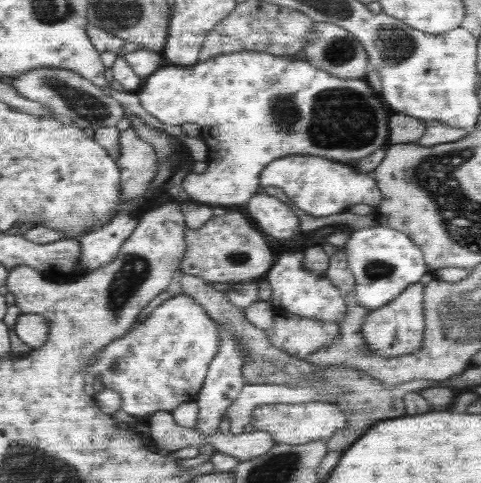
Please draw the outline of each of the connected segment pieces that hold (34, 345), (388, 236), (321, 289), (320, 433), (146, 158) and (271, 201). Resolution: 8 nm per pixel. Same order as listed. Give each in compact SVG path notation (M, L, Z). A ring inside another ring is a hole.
M21 313L14 326L18 338L32 350L45 346L49 340L49 330L49 320L44 315L34 313Z
M380 224L353 232L343 251L347 256L348 267L356 279L356 304L366 310L382 308L410 284L419 282L424 274L430 273L421 248L409 236Z
M284 252L284 254L280 254L276 264L263 277L272 288L270 303L276 311L288 311L292 315L298 315L305 319L336 322L338 324L338 321L346 313L346 302L344 302L338 288L326 276L319 277L302 269L303 259L302 252Z
M320 400L296 404L264 404L256 406L251 414L254 429L268 431L274 441L286 444L306 444L314 440L328 440L338 430L347 426L347 418L334 404Z
M129 127L125 131L120 131L119 137L120 144L120 158L116 163L121 169L121 193L125 199L131 199L132 197L140 197L151 188L150 182L156 175L156 168L158 168L158 157L156 151L154 151L153 145L147 140L142 140L142 137L138 136L134 127Z
M258 192L244 206L245 212L259 231L267 237L292 238L299 227L299 218L294 212L276 197L265 192Z

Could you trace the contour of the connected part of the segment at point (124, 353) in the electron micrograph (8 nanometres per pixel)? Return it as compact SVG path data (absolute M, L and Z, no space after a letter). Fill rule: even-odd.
M180 293L164 300L161 306L146 317L146 322L142 321L140 326L134 327L130 336L114 340L108 347L98 351L98 355L94 355L90 363L82 365L82 370L90 383L96 378L104 388L114 388L114 392L118 392L123 401L121 410L125 410L126 414L136 419L147 419L154 412L172 411L180 404L197 400L198 393L204 386L208 365L218 351L220 338L217 333L216 321L204 312L204 308L196 304L192 296Z

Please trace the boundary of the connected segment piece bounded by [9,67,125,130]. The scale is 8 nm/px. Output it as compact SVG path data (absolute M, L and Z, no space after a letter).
M38 67L12 77L9 84L26 96L28 100L42 102L52 110L54 115L77 125L81 129L92 127L94 130L103 127L114 127L125 116L125 109L104 89L98 88L91 80L80 76L77 72L54 67Z

